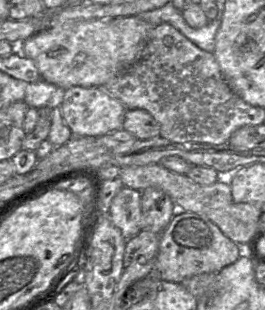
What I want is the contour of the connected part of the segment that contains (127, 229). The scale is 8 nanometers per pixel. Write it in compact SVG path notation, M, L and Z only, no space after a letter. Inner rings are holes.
M123 187L113 198L108 217L128 240L140 232L141 191Z

